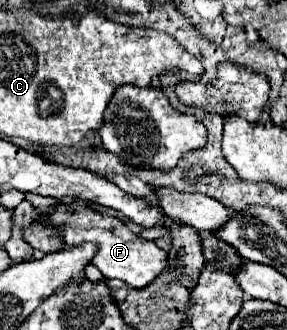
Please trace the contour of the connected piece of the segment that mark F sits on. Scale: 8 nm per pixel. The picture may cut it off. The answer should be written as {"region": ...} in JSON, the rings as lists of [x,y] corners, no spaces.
{"region":[[[66,200],[66,202],[58,204],[56,210],[48,216],[48,220],[52,220],[54,224],[58,224],[62,228],[62,232],[64,232],[62,240],[66,242],[66,246],[76,246],[82,242],[96,242],[98,252],[96,252],[92,264],[106,278],[118,278],[118,280],[126,282],[130,288],[138,288],[138,290],[146,288],[166,268],[168,254],[164,250],[160,250],[154,242],[144,240],[144,238],[136,236],[134,232],[130,232],[122,220],[94,212],[82,200]]]}

